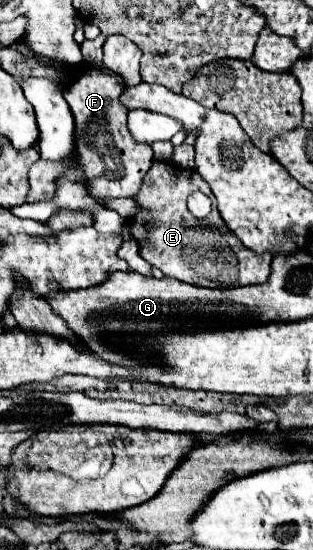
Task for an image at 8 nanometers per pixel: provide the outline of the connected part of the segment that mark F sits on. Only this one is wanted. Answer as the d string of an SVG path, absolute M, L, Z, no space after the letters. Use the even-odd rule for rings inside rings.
M92 67L70 89L64 91L64 99L74 113L74 141L78 145L78 163L86 169L86 185L90 185L90 197L96 201L108 201L114 197L134 197L142 185L144 175L152 165L152 147L142 145L130 137L126 117L128 109L120 103L124 91L122 77L106 67Z

